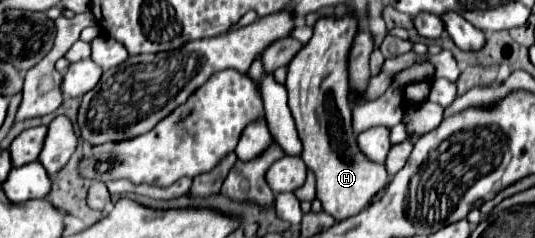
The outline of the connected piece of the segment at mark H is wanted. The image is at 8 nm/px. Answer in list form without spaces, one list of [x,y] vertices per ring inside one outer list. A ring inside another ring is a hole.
[[[320,18],[314,26],[312,40],[294,56],[294,60],[288,64],[288,78],[286,78],[286,90],[288,90],[288,104],[290,112],[296,122],[298,136],[302,140],[302,160],[316,176],[316,198],[322,202],[324,212],[334,216],[338,222],[350,216],[356,216],[360,210],[364,210],[370,200],[390,184],[388,172],[384,164],[374,164],[372,160],[366,160],[362,156],[362,150],[358,148],[356,134],[352,130],[352,106],[348,102],[348,50],[352,46],[354,36],[358,34],[358,20],[356,18]]]

